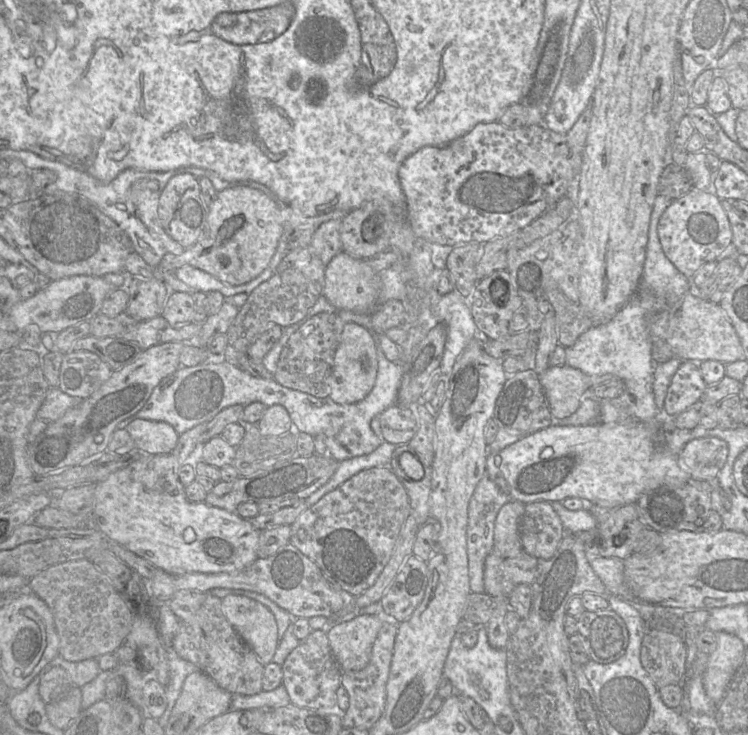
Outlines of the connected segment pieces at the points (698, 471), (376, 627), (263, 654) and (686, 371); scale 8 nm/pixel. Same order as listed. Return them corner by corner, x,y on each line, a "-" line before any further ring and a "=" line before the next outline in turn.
704,437
689,441
683,447
679,460
691,478
717,481
717,476
727,461
728,453
728,445
724,440
=
361,614
328,631
331,652
343,671
360,671
368,665
382,623
378,616
=
228,595
221,599
222,611
243,641
253,650
265,666
273,662
279,644
278,628
273,613
263,604
245,596
=
682,361
674,374
664,401
665,416
675,416
701,402
707,388
699,364

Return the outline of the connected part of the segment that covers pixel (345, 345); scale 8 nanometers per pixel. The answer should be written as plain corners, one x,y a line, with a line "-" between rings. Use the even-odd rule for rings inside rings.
346,322
334,355
329,398
337,404
352,404
363,400
376,381
378,350
379,345
369,330
358,324

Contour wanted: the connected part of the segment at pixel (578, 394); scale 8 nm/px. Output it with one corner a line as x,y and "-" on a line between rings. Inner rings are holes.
566,364
549,366
539,374
550,412
556,419
575,413
593,385
607,382
614,377
616,376
613,374
589,376

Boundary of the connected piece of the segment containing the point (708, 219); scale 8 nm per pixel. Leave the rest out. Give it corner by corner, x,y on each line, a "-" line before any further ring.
696,187
665,209
657,231
663,252
688,279
706,262
719,261
732,250
732,229
721,199
714,193

